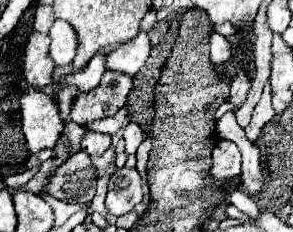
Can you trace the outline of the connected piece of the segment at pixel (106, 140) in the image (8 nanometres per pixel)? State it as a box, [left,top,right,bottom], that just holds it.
[82,132,112,156]

